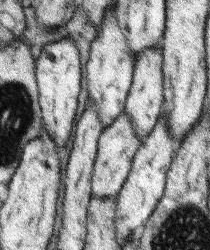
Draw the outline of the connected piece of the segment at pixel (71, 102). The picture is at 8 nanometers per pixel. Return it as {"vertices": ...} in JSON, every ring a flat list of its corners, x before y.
{"vertices":[[74,39,56,40,47,45,38,57,41,101,43,102,45,129,56,139,58,148,66,146,74,134,80,96,84,90,83,52]]}

